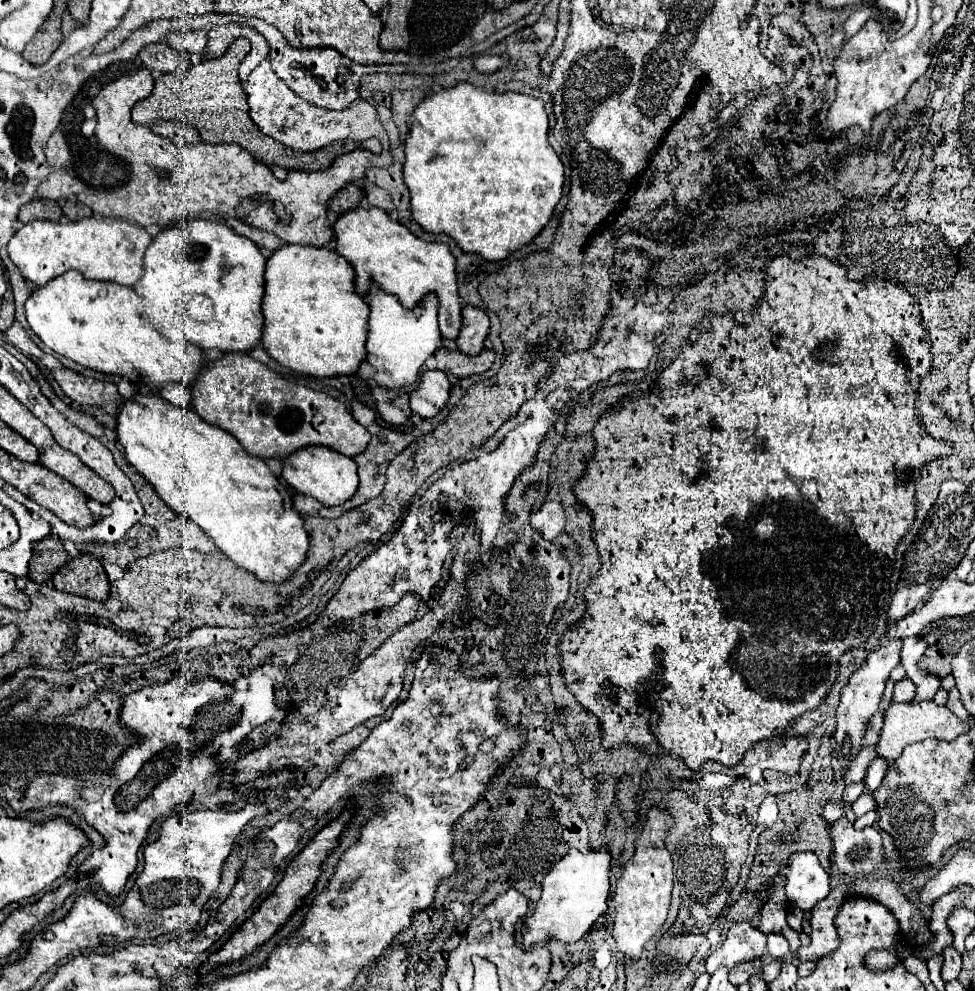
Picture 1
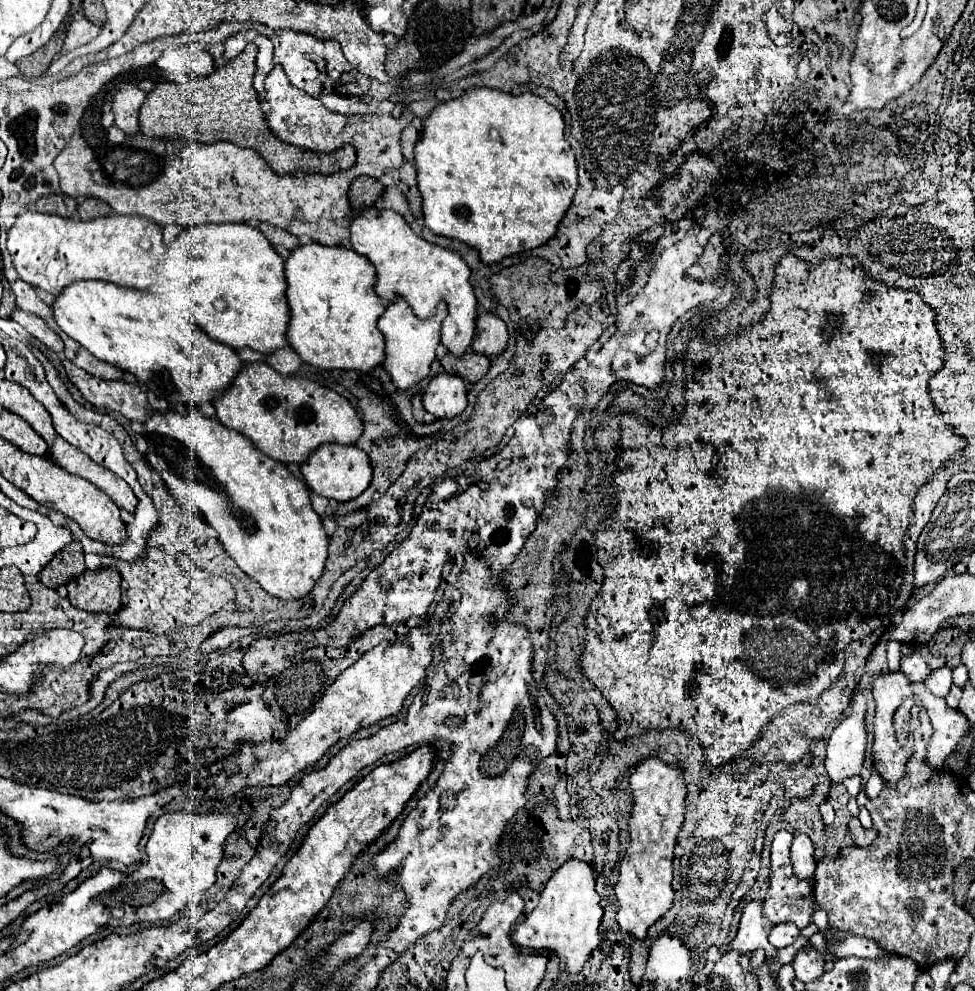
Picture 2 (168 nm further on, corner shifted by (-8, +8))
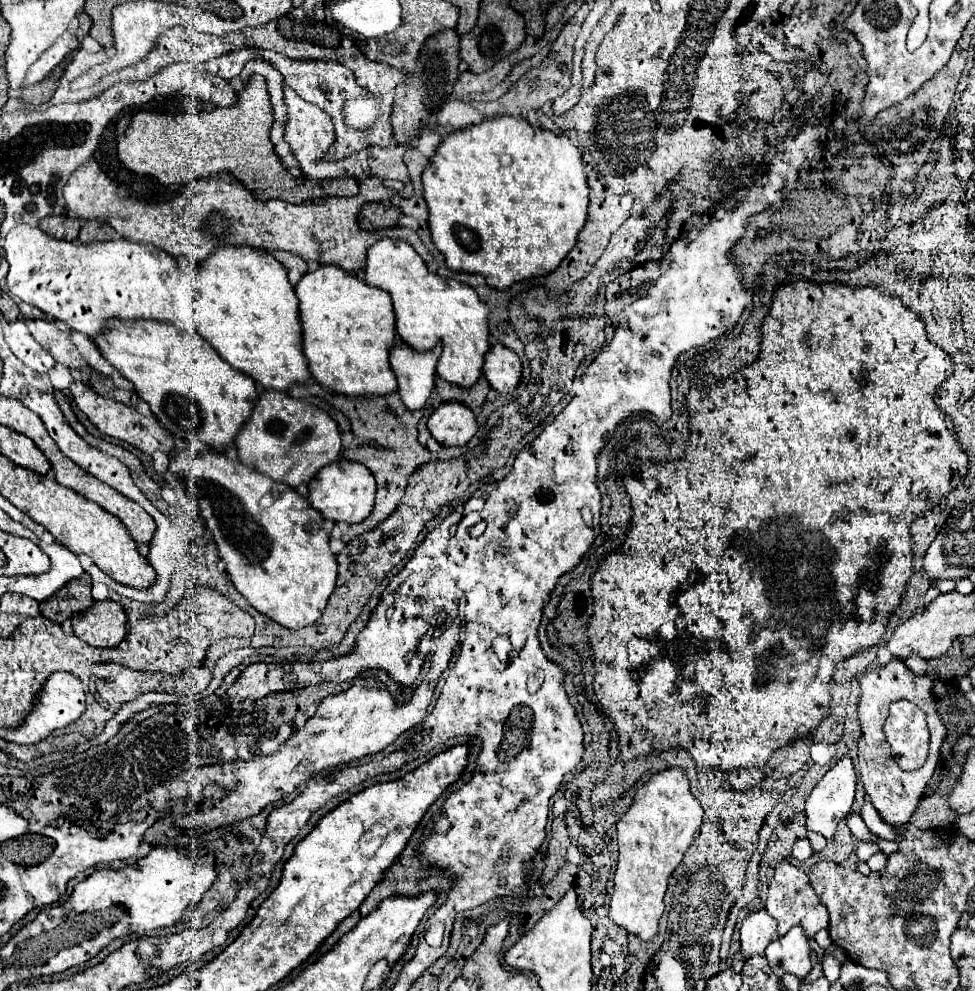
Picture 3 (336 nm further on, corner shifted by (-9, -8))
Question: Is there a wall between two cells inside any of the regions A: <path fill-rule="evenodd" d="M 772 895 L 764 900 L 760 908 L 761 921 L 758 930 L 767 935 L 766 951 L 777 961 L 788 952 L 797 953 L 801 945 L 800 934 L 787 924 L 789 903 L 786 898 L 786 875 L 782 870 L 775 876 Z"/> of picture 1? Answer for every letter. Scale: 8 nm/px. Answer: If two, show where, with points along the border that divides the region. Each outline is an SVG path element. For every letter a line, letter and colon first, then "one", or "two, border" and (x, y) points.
A: two, border (767, 935), (769, 933), (780, 934), (785, 939), (790, 950)

